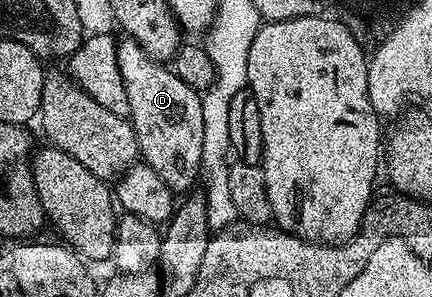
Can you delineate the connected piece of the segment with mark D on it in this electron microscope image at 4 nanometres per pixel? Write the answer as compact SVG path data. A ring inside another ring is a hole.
M130 36L118 41L120 75L124 79L124 91L128 91L130 125L138 140L141 160L164 179L172 191L193 190L194 180L202 172L204 151L204 111L199 90L188 87L184 79L174 74L173 68L155 61Z

